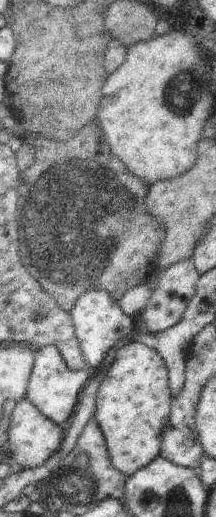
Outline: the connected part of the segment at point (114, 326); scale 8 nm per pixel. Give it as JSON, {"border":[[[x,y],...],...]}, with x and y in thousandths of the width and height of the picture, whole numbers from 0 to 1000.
{"border":[[[463,557],[398,563],[398,569],[384,569],[380,576],[361,576],[361,584],[329,594],[319,605],[398,708],[440,720],[472,708],[509,675],[528,673],[546,662],[574,660],[583,652],[611,650],[630,638],[634,617],[574,607],[546,580],[523,578],[500,565]]]}

